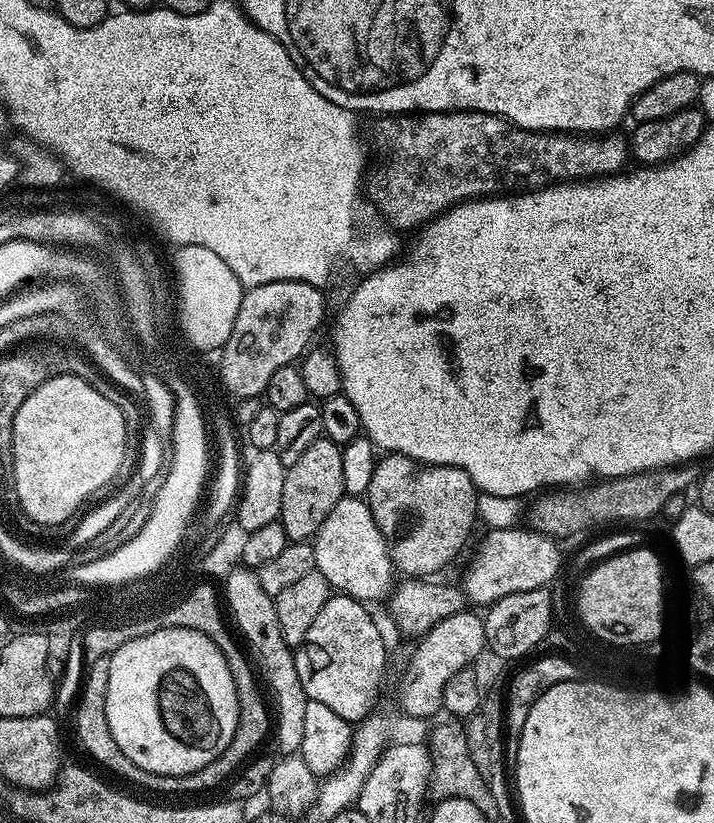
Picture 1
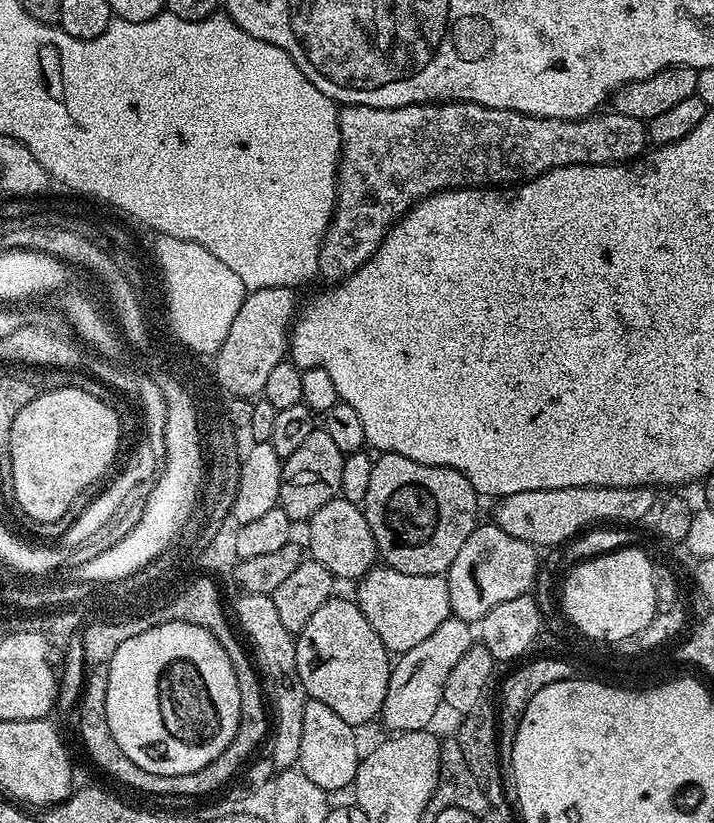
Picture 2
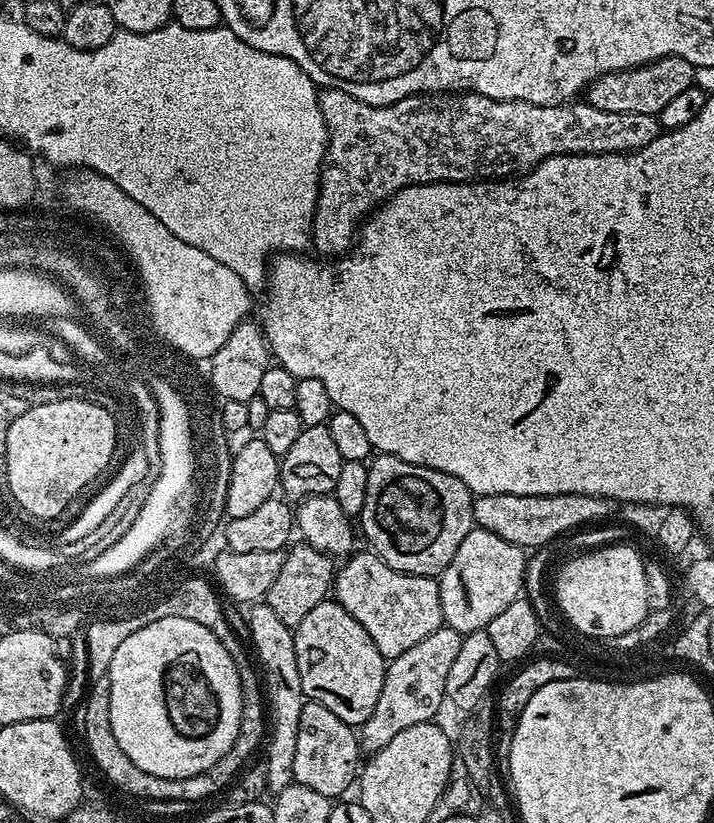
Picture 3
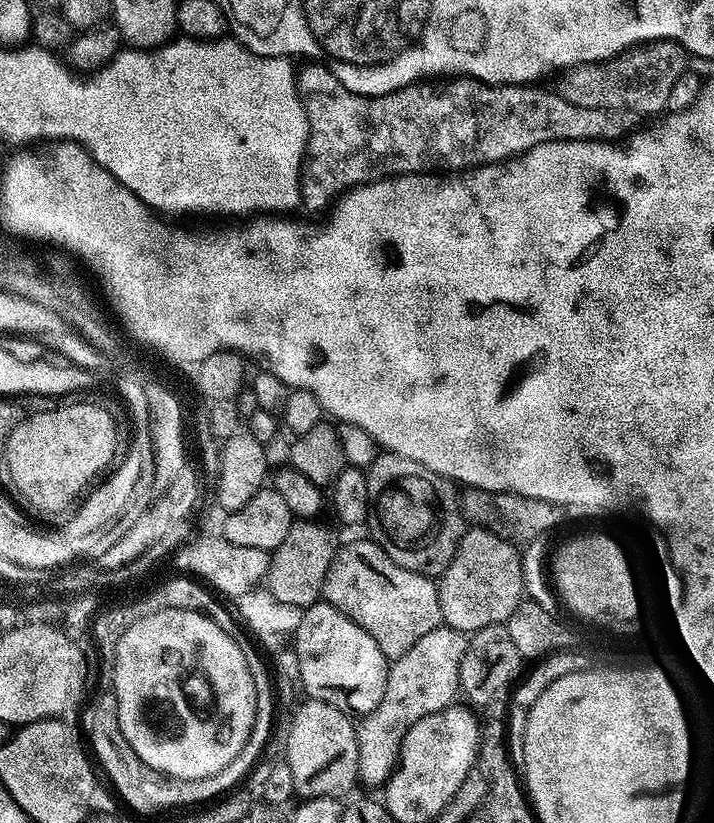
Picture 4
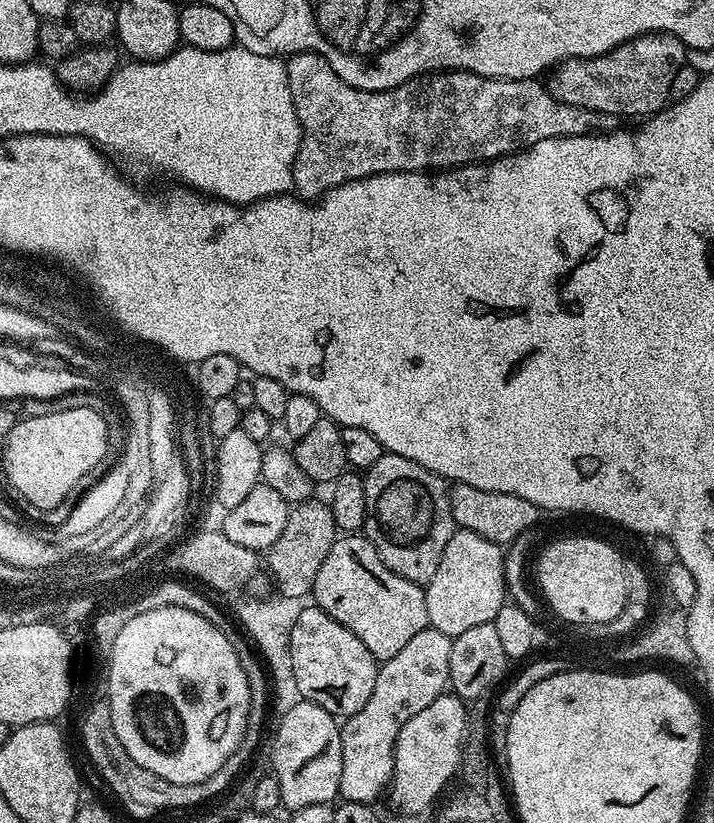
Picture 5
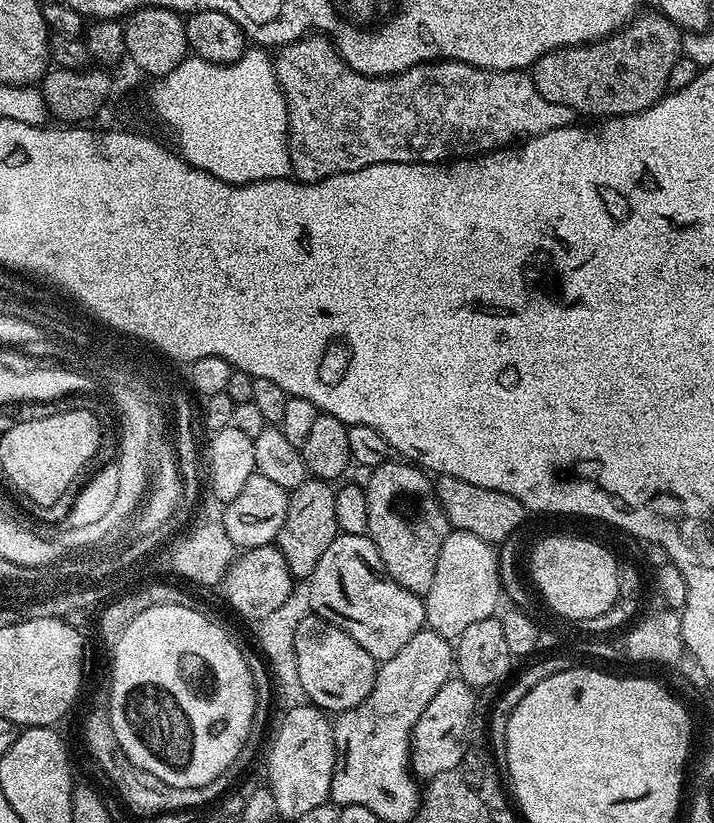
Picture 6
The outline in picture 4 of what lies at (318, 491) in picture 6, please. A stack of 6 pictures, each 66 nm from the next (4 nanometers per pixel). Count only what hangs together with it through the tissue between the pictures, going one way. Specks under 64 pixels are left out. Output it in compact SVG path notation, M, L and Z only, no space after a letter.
M316 522L293 523L290 534L282 538L282 542L272 552L272 562L268 567L266 589L279 604L309 608L321 599L326 582L326 570L330 570L330 562L336 557L338 544L332 541L330 533L319 528Z

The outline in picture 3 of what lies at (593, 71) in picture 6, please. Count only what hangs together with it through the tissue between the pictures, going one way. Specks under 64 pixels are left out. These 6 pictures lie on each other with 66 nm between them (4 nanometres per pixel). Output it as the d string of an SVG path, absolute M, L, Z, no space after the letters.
M667 56L651 60L641 68L630 68L627 72L611 72L599 76L586 89L586 102L598 106L598 110L618 110L630 114L650 114L656 116L682 90L693 87L696 82L696 70L686 58Z

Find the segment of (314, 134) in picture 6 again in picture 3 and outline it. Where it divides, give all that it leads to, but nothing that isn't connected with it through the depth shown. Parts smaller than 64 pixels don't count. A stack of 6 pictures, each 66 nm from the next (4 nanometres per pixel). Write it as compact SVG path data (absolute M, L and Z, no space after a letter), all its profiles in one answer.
M337 88L323 89L319 95L322 118L326 122L326 130L328 131L328 149L320 167L320 193L316 203L316 213L312 219L310 244L313 249L316 247L321 252L321 254L319 253L321 257L340 256L344 251L345 255L353 247L354 241L358 236L358 229L361 227L365 217L373 210L379 208L384 201L389 200L395 192L402 190L406 186L436 184L440 180L472 182L479 176L484 178L508 178L513 174L528 172L530 169L535 168L536 165L541 164L546 158L561 156L562 154L610 154L611 152L627 154L636 152L642 146L654 142L654 138L660 135L662 131L659 119L656 116L651 116L650 114L630 114L629 112L619 112L618 110L598 110L598 106L590 106L587 102L565 102L563 104L542 106L541 104L531 104L521 100L495 100L494 98L486 98L477 92L449 92L447 94L407 96L393 104L374 106L373 104L364 104L358 98L354 98Z

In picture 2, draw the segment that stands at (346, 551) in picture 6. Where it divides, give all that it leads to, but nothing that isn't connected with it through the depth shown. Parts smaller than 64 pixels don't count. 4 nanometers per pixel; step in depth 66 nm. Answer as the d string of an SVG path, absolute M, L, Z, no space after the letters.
M373 566L360 577L355 588L355 603L359 604L366 622L374 626L374 634L382 638L384 647L392 654L418 646L418 642L430 638L430 634L452 616L448 581L444 576L402 574L387 566Z

